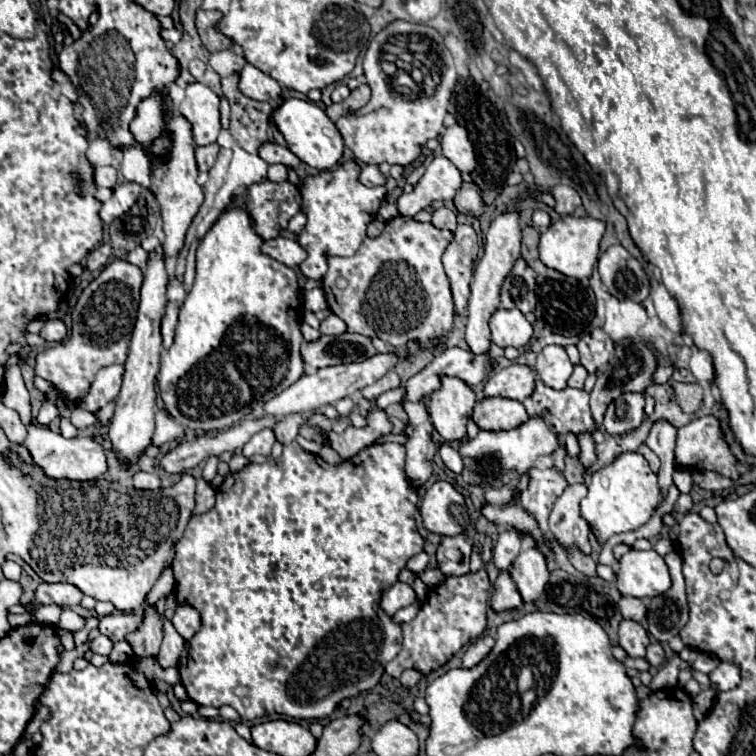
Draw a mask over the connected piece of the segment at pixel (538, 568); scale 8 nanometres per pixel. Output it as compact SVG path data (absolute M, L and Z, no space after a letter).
M539 547L521 551L513 565L509 567L509 573L525 603L533 603L543 593L549 581L545 555L539 551Z

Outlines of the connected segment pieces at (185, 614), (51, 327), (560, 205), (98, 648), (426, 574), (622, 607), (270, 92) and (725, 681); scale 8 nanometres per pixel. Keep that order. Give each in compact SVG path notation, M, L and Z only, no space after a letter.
M181 605L181 607L177 607L177 613L173 615L173 625L175 625L177 633L187 641L199 631L201 615L199 615L199 611L195 607Z
M51 319L51 321L45 323L45 327L41 329L39 335L41 335L47 343L61 343L61 341L69 335L69 331L67 331L67 327L65 327L63 321Z
M557 185L553 187L553 197L555 197L555 211L559 215L569 215L573 213L573 209L577 205L581 205L581 199L579 199L579 193L573 189L573 187L567 187L567 185Z
M100 634L98 637L91 641L91 647L89 647L93 653L99 653L99 655L108 656L113 649L113 643L105 637L105 635Z
M428 568L421 575L420 579L426 584L428 588L435 588L439 586L444 580L445 576L436 568Z
M621 597L619 599L619 611L625 619L633 619L633 621L641 621L645 619L647 613L647 605L643 599L639 597Z
M245 65L239 73L239 91L255 101L267 101L267 103L275 103L281 95L281 87L275 79L271 79L269 75L261 73L257 67L253 65Z
M721 661L715 671L709 673L709 681L717 691L729 691L735 689L741 681L741 675L737 673L735 665L729 665L727 661Z

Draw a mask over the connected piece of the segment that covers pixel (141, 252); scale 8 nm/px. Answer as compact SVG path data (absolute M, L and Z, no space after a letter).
M135 247L133 251L129 251L129 257L127 257L129 263L141 267L143 271L147 269L147 261L149 261L149 253L143 249L143 247Z

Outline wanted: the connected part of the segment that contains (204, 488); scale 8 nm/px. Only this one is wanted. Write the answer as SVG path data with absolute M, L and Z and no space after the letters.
M197 479L197 491L195 491L195 509L193 509L193 515L207 513L213 505L215 505L215 489L213 489L207 481Z

